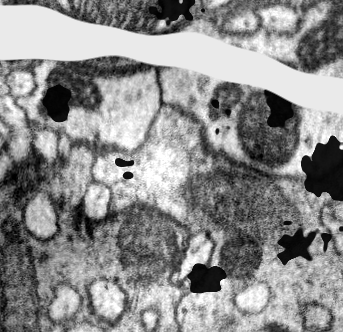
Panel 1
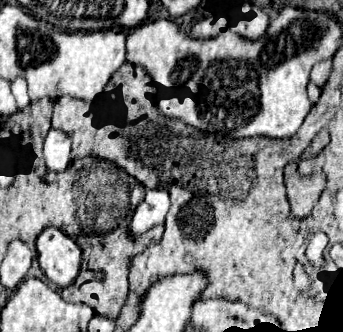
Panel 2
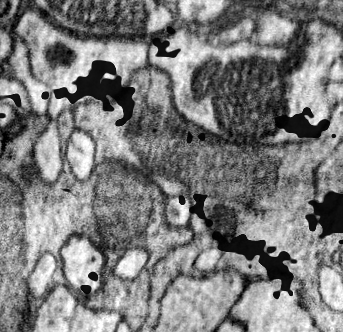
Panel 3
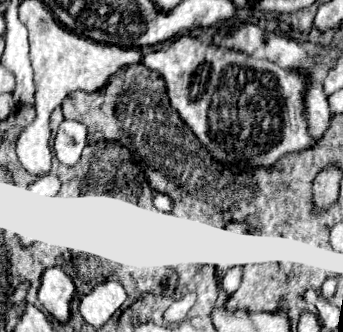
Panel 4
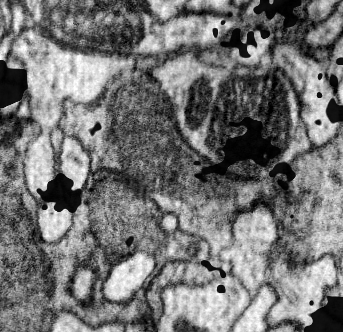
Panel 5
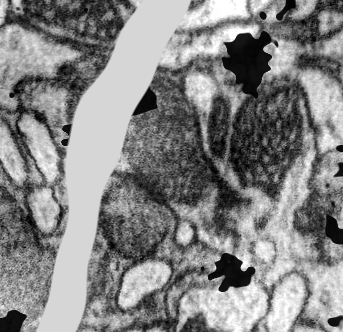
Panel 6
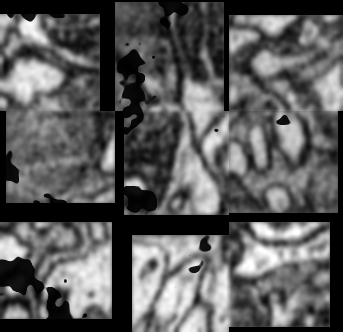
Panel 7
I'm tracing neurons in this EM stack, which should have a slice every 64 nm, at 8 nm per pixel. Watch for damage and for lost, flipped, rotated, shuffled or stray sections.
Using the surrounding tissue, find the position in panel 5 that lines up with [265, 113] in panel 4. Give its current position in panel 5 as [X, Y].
[270, 114]

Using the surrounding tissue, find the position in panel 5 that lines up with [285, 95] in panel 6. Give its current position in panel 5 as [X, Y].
[269, 88]

